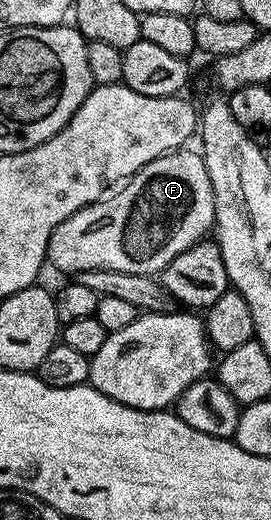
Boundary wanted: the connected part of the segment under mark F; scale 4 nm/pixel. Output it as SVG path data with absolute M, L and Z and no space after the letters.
M181 148L143 166L111 196L62 220L50 236L47 261L68 274L64 276L84 270L156 276L180 253L207 239L215 224L210 172L195 149Z

